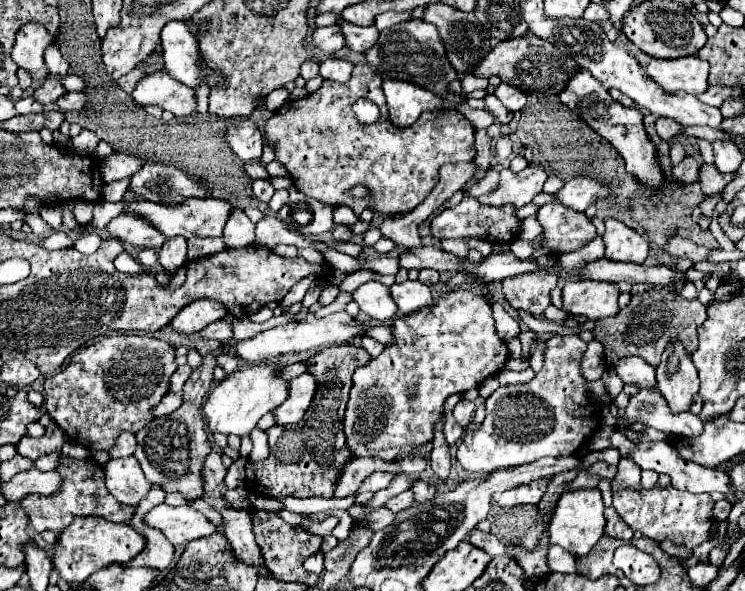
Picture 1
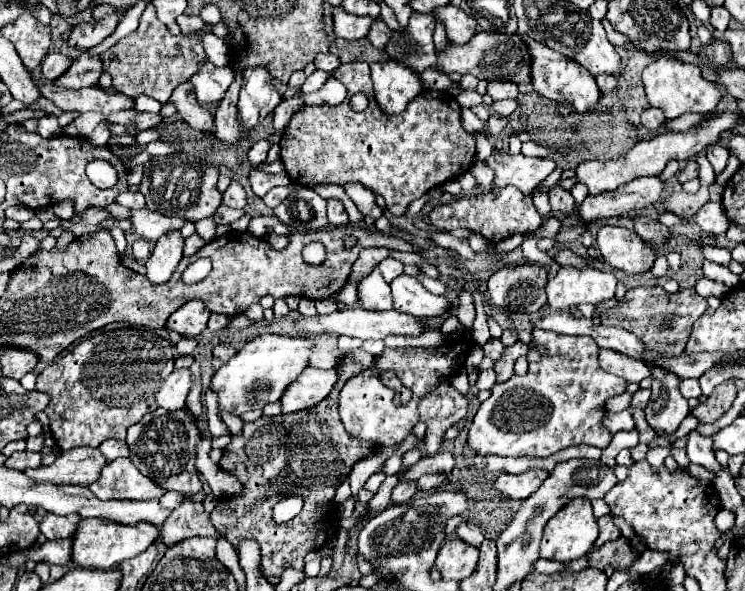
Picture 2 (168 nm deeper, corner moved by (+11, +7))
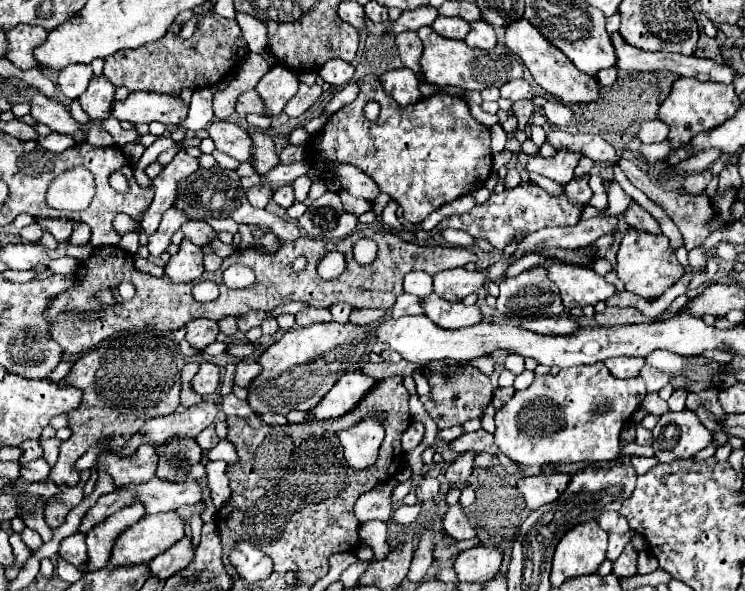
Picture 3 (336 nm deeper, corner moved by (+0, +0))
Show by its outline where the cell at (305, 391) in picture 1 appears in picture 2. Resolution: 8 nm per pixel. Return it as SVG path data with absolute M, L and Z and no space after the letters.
M307 368L301 374L301 378L285 390L285 394L281 398L283 414L291 414L291 412L299 412L299 410L317 406L323 398L329 396L337 378L339 378L337 370Z

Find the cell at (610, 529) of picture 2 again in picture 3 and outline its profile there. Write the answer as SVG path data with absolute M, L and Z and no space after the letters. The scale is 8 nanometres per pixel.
M632 543L624 547L624 553L614 561L614 573L616 575L636 575L636 559L638 553Z

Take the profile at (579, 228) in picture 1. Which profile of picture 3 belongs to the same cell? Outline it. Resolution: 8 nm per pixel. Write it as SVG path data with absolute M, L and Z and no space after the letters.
M580 177L580 179L572 179L568 185L566 185L566 197L572 201L572 203L578 203L578 205L588 205L590 199L592 199L592 189L588 187L588 177Z

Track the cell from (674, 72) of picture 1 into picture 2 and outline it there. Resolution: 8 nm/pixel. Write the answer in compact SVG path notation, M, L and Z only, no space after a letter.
M657 58L643 70L643 86L649 104L661 108L667 120L673 120L685 112L697 112L697 114L715 112L721 100L721 88L707 82L697 66L679 60L669 60L669 58Z

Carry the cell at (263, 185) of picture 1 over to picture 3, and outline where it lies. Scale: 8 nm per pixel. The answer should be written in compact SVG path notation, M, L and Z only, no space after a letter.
M282 185L274 191L272 199L282 207L282 209L288 209L292 203L294 203L294 189L290 185Z

